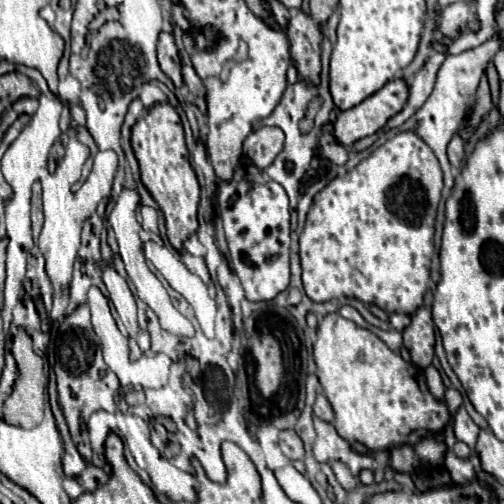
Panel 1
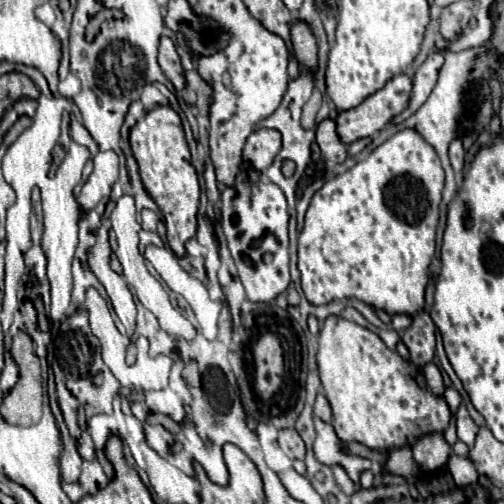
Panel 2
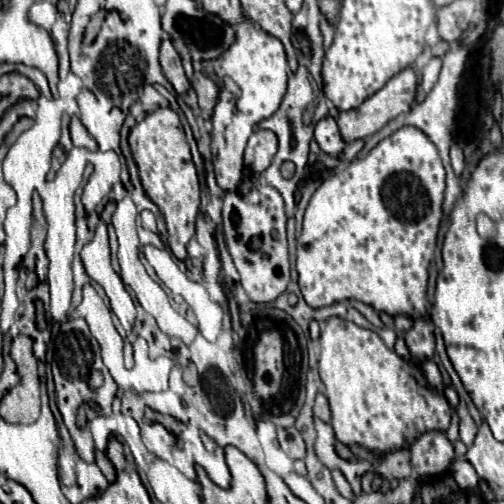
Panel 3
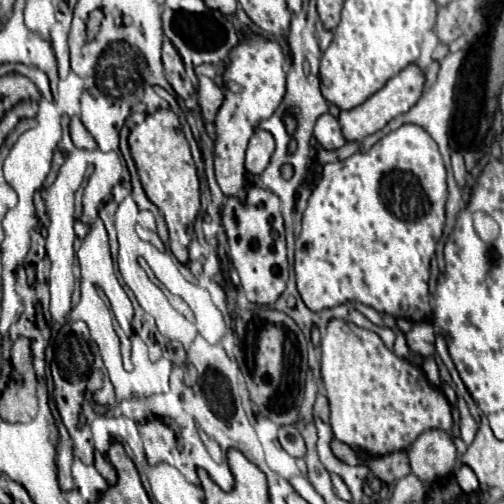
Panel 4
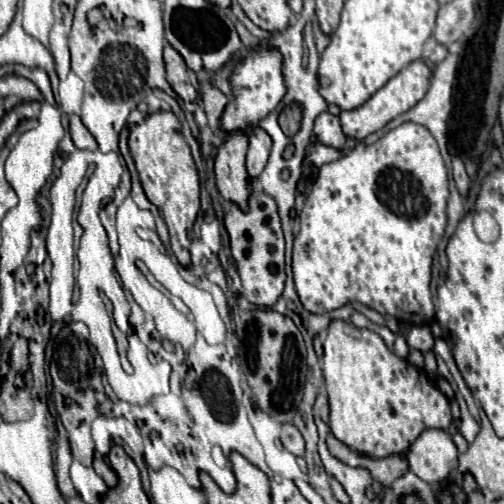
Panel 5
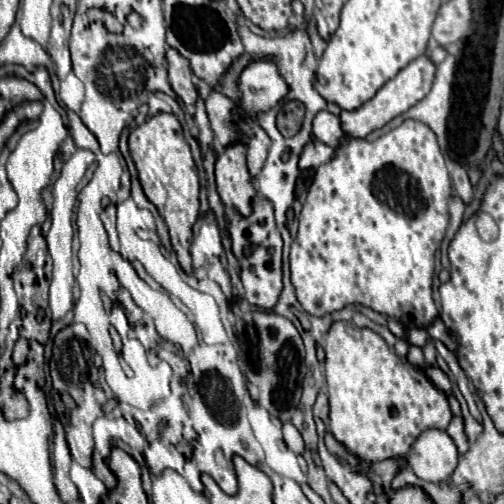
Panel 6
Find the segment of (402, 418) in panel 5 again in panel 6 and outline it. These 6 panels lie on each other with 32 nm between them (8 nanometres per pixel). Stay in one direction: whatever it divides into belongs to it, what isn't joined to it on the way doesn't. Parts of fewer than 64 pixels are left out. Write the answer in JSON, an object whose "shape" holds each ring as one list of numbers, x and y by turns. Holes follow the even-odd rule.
{"shape":[[334,322,328,330,324,350,330,398,328,430,360,460,406,460,410,446,424,430,448,428,452,412,446,394,432,384,424,370,414,368,408,360,400,360,374,330,356,328,352,322]]}

